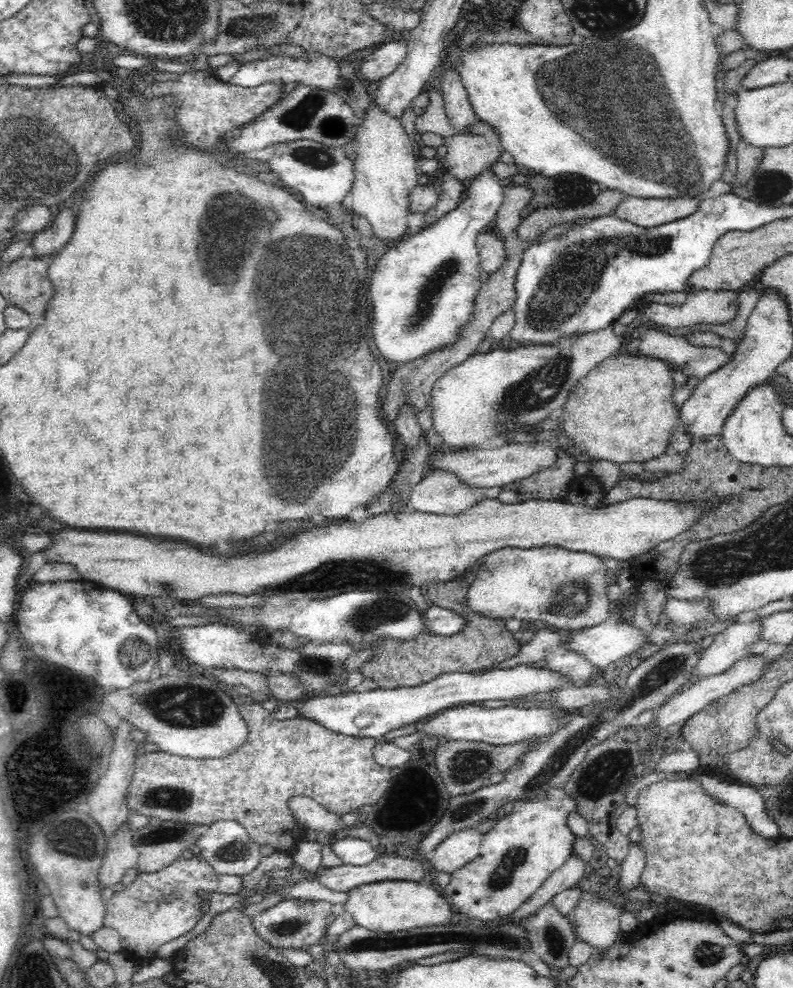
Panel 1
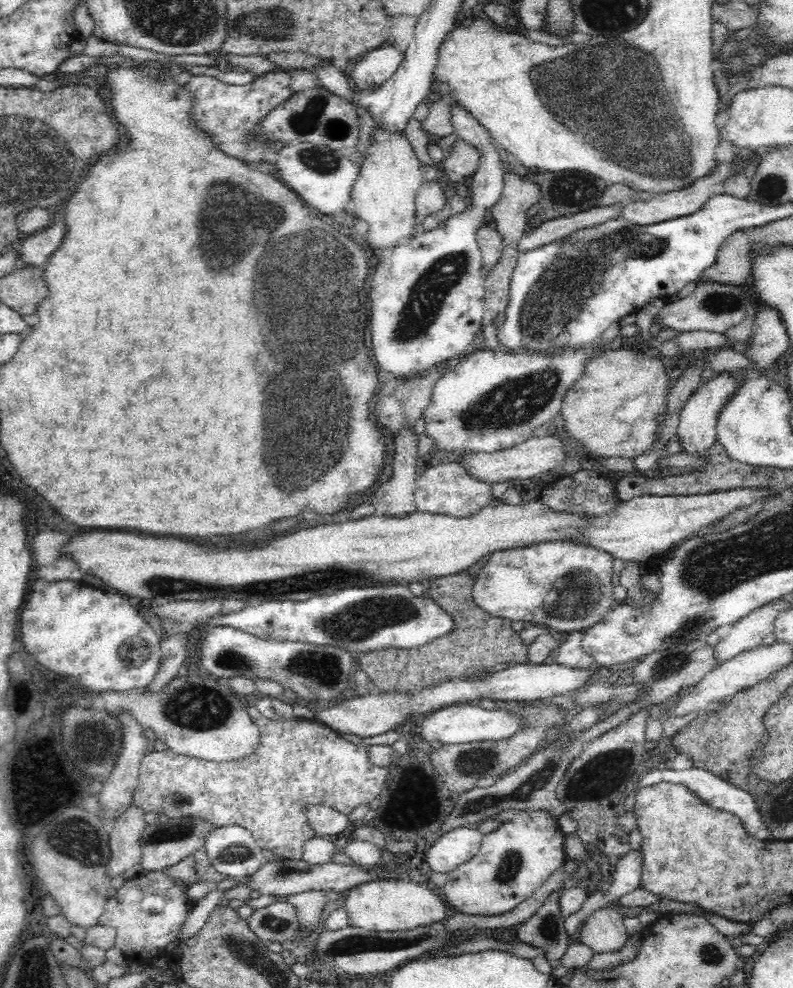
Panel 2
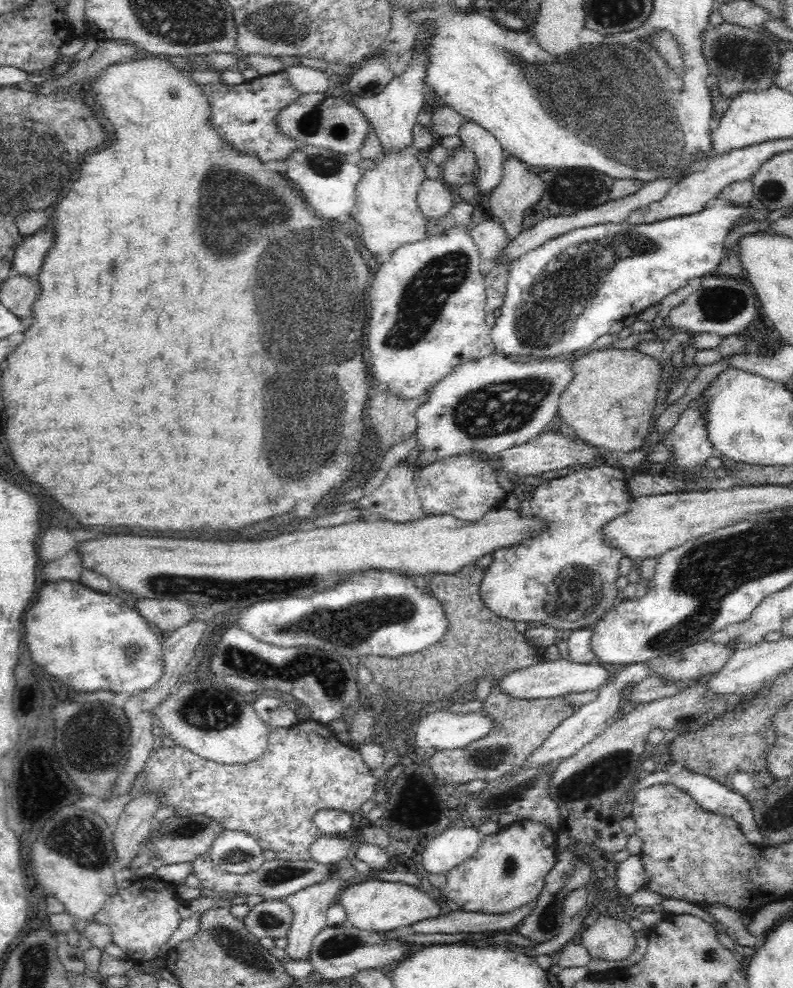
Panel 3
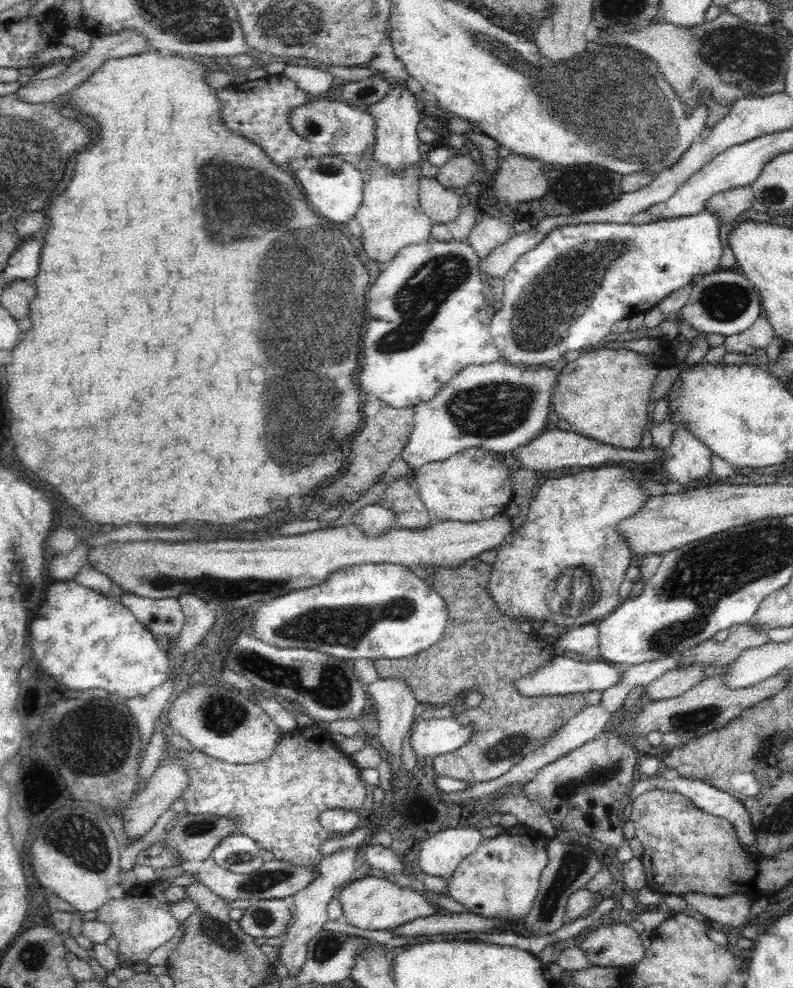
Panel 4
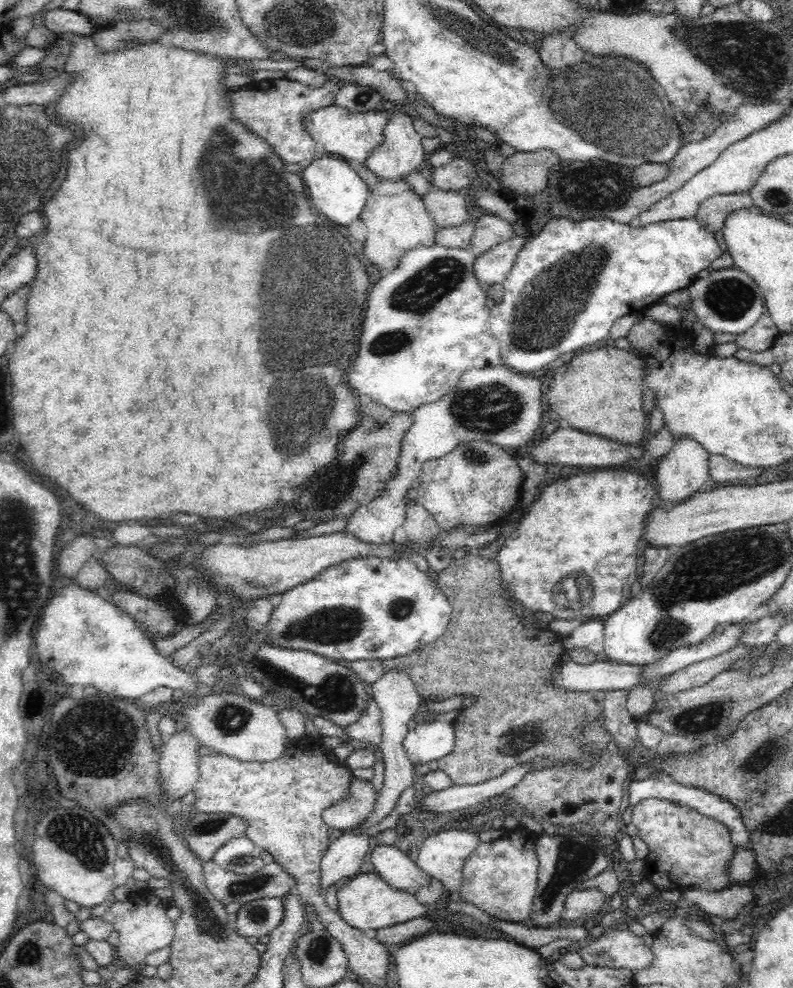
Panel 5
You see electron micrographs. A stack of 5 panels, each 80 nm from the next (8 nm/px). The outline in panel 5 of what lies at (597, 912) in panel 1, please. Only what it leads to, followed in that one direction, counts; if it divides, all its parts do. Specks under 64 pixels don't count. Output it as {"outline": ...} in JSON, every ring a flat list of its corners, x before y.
{"outline":[[629,929,606,932,588,946,581,944,577,950,586,967,626,968,632,972,651,967,654,958,651,947]]}

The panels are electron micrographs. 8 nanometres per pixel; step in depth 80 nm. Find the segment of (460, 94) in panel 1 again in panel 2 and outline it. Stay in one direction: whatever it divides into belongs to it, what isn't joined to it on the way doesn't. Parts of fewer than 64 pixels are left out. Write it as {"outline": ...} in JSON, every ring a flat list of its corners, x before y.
{"outline":[[451,101,451,107,455,134,463,142,481,152,481,159,468,182,471,190,468,208,462,214,450,217,441,227,425,231,410,241,393,247,390,256,378,263,374,280,370,282,370,302,372,302,370,330,372,330,372,354,376,358,379,376,383,378,392,375,395,379,414,379,415,376,442,367,443,363,451,359,458,359,460,362,475,352,486,350,484,333,480,332,485,313,485,278,481,273,483,262,476,234,482,226,480,221,485,216,486,208,491,210,494,202,501,197,505,171,498,150,500,146,494,142,488,129,456,101]]}

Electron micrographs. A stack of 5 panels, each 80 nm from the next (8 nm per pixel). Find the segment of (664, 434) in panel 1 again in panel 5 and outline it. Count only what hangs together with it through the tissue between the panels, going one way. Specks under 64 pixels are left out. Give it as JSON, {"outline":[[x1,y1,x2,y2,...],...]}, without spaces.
{"outline":[[598,346,598,350,592,348,578,352,580,356,571,358,562,364,556,374,550,374,550,382,547,383,547,401,549,410,556,412,562,420,568,420,570,427,582,430,588,434,597,434,625,442,625,444,643,443,644,438,644,419,648,416,642,411,642,401,640,400,641,378,644,378,644,363,630,351,616,347]]}

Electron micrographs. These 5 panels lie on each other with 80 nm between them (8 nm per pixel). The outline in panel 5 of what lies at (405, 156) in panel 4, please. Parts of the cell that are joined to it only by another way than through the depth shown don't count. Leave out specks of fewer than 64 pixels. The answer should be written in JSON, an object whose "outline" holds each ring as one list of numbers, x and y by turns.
{"outline":[[406,108,390,110,390,113,394,115,394,118,384,129,384,144,376,148,376,152,368,157,364,165,377,177,401,181,403,178,407,178,411,172,423,169,425,152,421,146,422,137,412,127,413,114]]}

